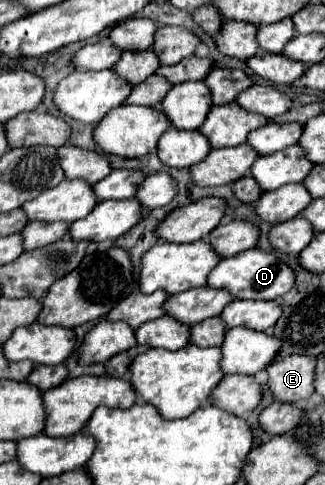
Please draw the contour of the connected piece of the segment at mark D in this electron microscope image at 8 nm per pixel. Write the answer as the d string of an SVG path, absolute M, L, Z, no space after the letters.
M254 247L234 257L222 259L222 263L210 273L208 285L228 289L236 299L278 299L294 287L294 279L294 269L288 263L280 261L276 255L268 251Z

